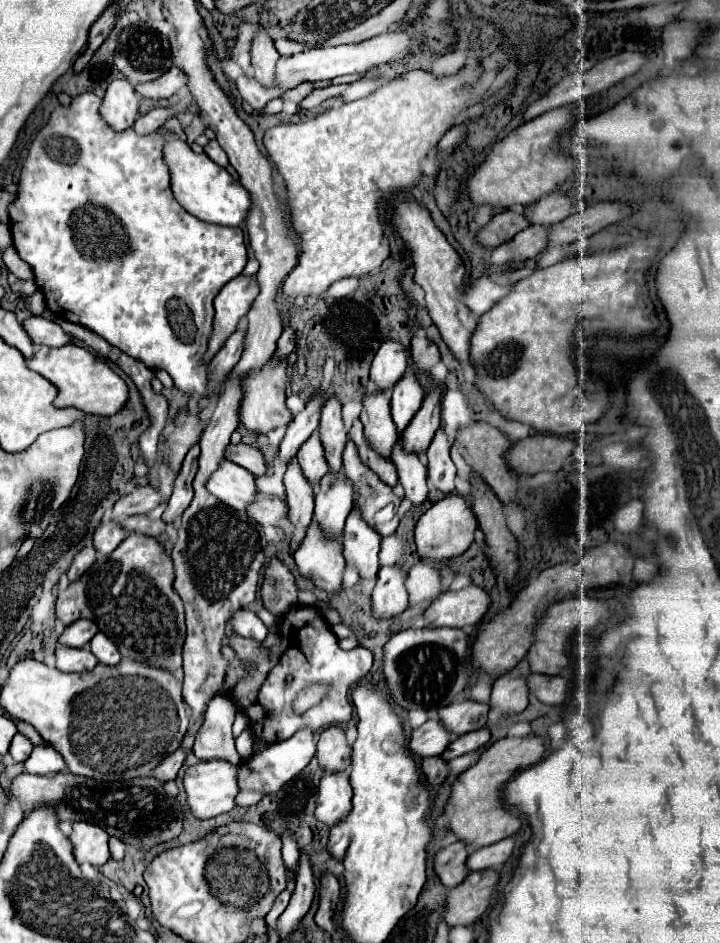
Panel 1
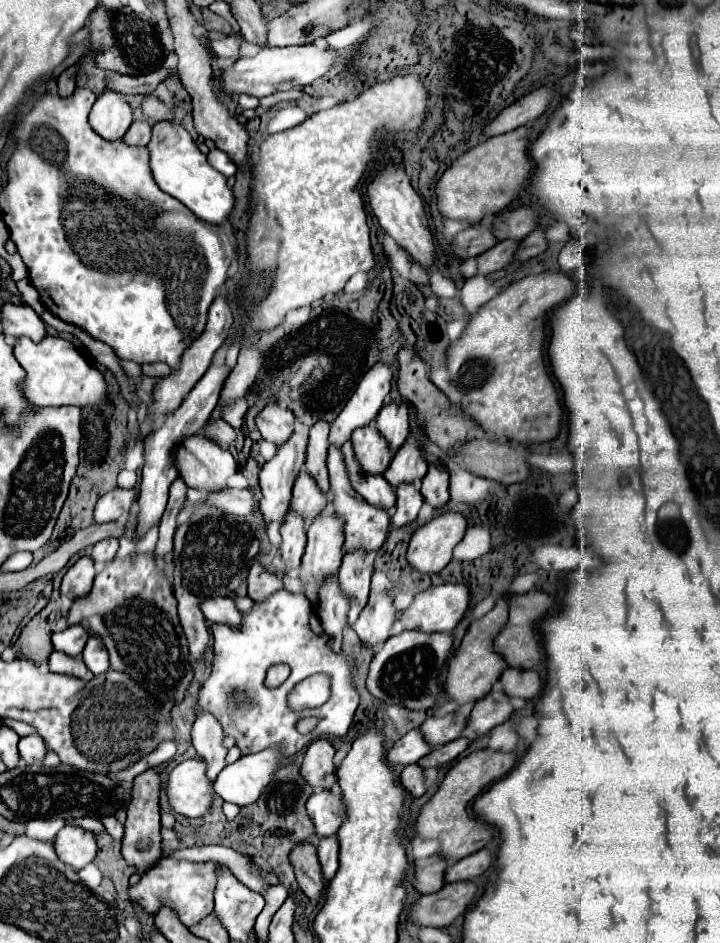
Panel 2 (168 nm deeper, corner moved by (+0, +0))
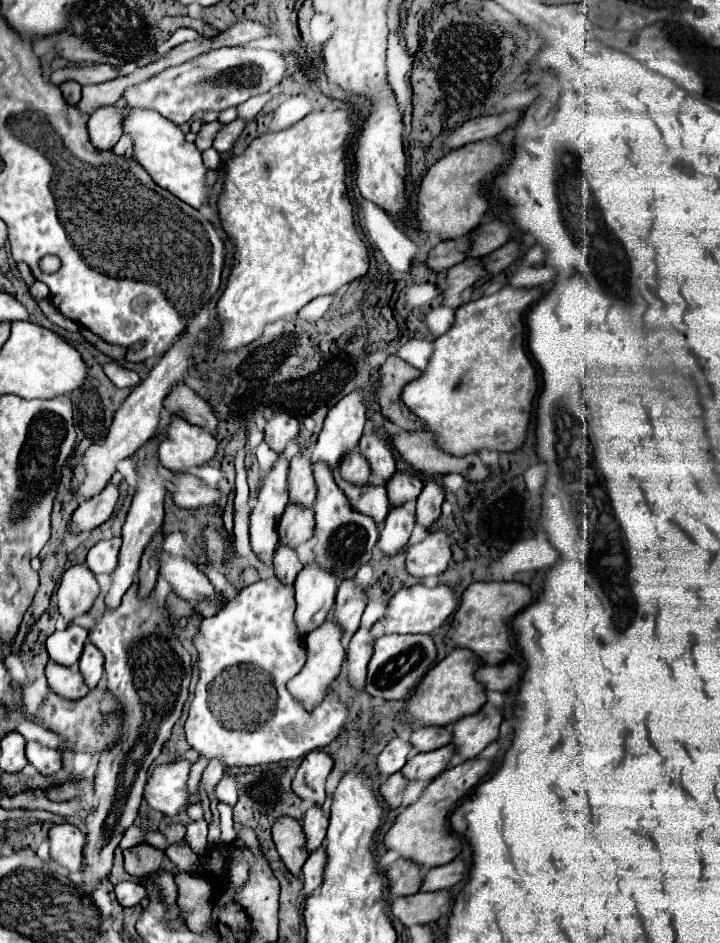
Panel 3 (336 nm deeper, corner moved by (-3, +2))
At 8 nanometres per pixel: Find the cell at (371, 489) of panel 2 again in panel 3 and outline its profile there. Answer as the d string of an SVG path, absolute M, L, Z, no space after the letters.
M339 468L333 472L333 478L337 482L337 486L343 490L343 494L347 496L351 508L355 508L357 512L363 512L365 516L371 516L377 524L377 528L383 526L383 520L389 512L389 500L387 500L387 490L385 486L355 486L349 484L341 478Z

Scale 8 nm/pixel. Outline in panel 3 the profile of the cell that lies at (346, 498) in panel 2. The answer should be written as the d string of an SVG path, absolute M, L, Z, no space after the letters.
M315 464L315 486L317 486L317 498L313 504L315 514L315 546L313 546L313 560L319 564L319 568L327 572L335 572L337 580L343 582L347 578L353 578L359 566L367 564L371 560L373 546L377 544L379 532L375 522L369 516L363 516L355 512L349 504L345 494L339 490L339 486L333 480L331 468L325 464Z

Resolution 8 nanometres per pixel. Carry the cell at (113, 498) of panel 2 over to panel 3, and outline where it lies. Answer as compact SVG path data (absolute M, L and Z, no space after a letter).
M109 484L109 486L103 488L103 492L85 500L83 506L79 506L73 512L69 532L71 534L81 534L81 532L91 532L93 528L101 526L105 520L111 518L113 510L115 510L115 504L117 504L117 498L119 498L117 486Z

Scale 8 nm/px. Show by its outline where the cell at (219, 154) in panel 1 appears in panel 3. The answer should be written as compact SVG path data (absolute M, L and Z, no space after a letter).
M207 148L207 150L203 152L203 164L205 164L209 170L221 168L221 156L217 154L215 148Z

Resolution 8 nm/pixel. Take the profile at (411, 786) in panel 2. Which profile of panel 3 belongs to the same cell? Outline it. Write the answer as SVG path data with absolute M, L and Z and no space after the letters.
M401 772L391 774L391 776L379 786L379 792L381 792L381 796L385 798L385 802L387 802L389 808L397 808L397 806L401 804L401 796L403 796L405 786L407 786L407 780L405 780L405 776L403 776Z

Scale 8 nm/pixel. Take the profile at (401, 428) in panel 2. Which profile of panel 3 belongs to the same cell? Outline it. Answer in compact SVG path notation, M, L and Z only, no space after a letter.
M365 428L363 438L359 440L359 452L363 452L365 460L371 466L371 474L387 482L395 474L395 460L393 460L393 448L389 446L387 434L381 430Z

